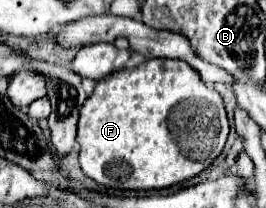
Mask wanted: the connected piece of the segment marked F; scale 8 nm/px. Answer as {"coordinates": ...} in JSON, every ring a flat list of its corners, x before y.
{"coordinates":[[154,60,154,62,142,62,136,68,126,68,120,72,114,72,112,76,104,78,102,82,98,82,98,86,94,88,94,94,84,102,82,110,80,110,80,122,78,122,78,144,80,144,80,166,84,170,84,174,92,180,96,180,98,184,104,184,108,188,120,188,120,190,156,190,156,188,170,188,174,184,180,184,184,180,190,180,194,176,198,176,204,168,208,168,222,152,226,138,228,138,228,118,226,118,226,110,222,104,220,94,214,88,208,88,200,78,196,70,190,70,190,66,186,66,186,62,170,62,170,60]]}

